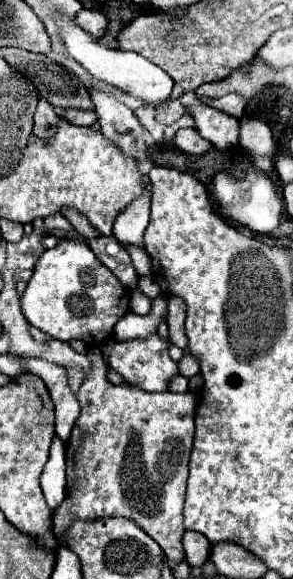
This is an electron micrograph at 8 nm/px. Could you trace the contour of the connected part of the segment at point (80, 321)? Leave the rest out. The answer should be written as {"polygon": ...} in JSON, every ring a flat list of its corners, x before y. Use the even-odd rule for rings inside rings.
{"polygon":[[63,239,55,249,47,249,21,297,27,321,53,339,79,339,87,345,101,345,113,335,115,323,129,311,129,291,81,241]]}

